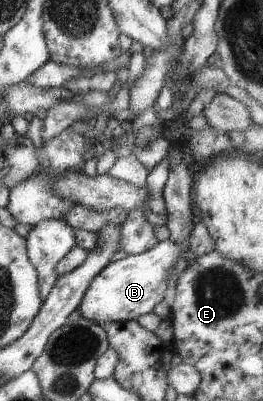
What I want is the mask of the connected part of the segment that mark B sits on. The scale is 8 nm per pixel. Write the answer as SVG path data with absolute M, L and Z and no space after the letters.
M168 239L158 241L148 250L104 265L90 279L75 310L82 318L99 324L106 321L126 322L149 313L164 297L172 264L178 257L188 256L187 240L178 243Z

